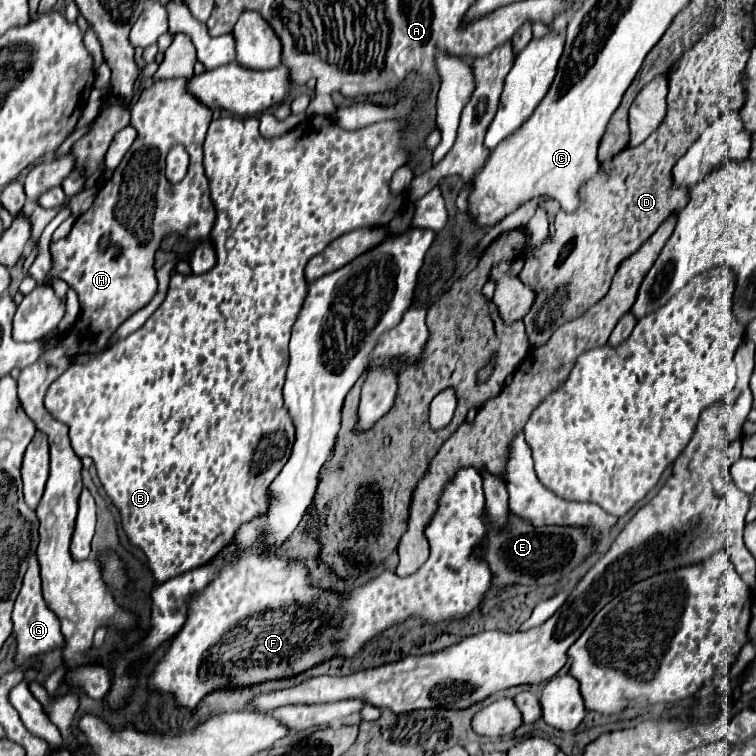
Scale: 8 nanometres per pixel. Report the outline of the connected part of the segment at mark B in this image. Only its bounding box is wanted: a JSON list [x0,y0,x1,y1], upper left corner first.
[45,115,411,583]

